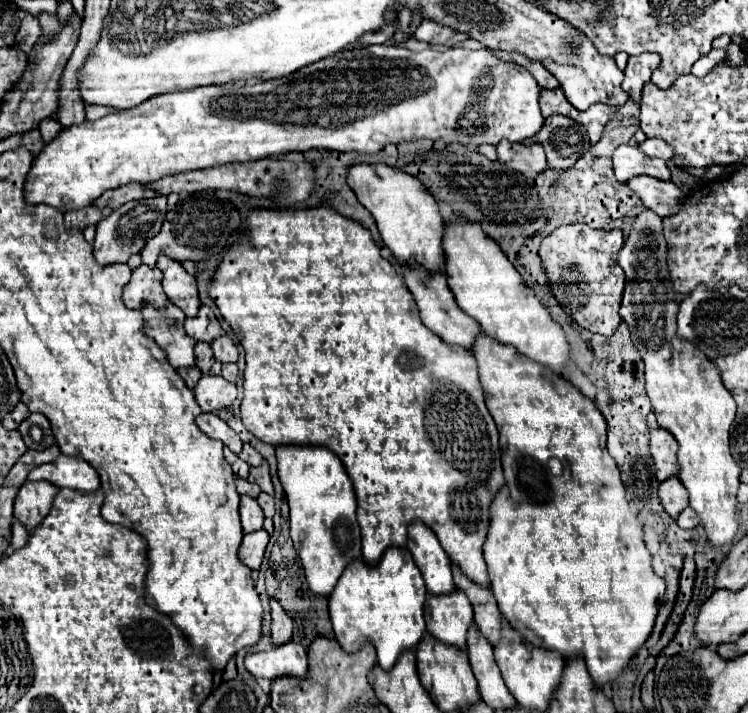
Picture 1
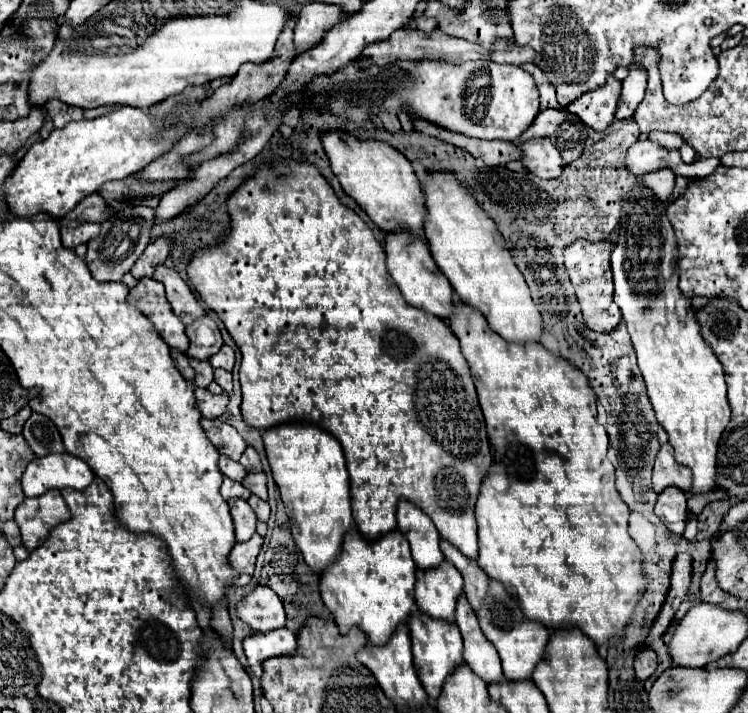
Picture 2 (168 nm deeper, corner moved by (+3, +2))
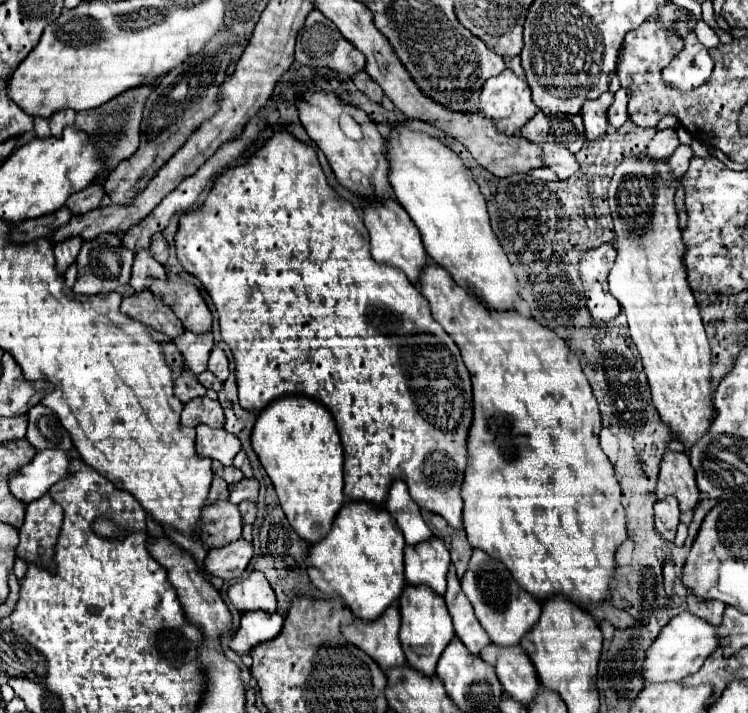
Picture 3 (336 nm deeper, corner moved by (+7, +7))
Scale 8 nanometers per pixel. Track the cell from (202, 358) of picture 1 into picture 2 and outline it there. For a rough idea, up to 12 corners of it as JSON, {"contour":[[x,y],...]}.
{"contour":[[191,358],[195,370],[193,384],[207,388],[213,380],[213,368],[209,362]]}

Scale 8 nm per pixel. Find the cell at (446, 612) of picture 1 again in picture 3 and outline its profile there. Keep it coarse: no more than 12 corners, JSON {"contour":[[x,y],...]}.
{"contour":[[437,537],[407,547],[407,583],[445,595],[451,557]]}

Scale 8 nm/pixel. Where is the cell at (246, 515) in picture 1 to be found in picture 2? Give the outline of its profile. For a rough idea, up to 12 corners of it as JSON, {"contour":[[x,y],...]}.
{"contour":[[231,498],[229,512],[235,540],[255,534],[255,512],[241,498]]}

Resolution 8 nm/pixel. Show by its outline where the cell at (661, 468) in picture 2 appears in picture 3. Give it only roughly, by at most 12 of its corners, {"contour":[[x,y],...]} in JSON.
{"contour":[[667,451],[657,499],[675,495],[681,511],[699,503],[695,471],[685,453]]}

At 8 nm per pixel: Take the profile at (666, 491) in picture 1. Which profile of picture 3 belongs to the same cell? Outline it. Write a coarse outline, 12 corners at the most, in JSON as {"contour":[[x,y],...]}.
{"contour":[[675,497],[655,503],[655,527],[673,541],[679,525]]}

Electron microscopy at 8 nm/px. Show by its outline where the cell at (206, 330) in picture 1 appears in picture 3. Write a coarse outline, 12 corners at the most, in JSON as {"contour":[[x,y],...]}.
{"contour":[[185,331],[173,343],[193,373],[207,369],[209,333]]}

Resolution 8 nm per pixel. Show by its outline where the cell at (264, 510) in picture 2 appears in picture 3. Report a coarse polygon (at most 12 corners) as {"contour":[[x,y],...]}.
{"contour":[[245,501],[239,505],[245,523],[255,523],[257,503]]}

